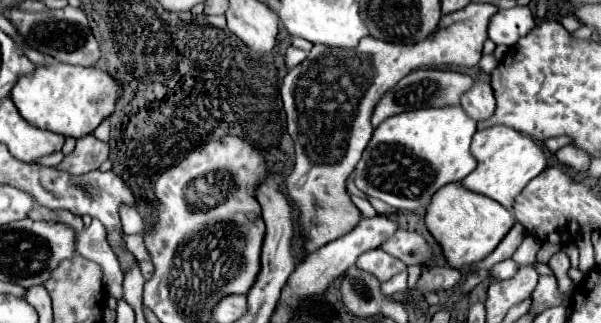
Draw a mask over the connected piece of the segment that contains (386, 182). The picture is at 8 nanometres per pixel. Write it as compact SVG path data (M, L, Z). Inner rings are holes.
M460 106L396 114L374 130L352 180L366 196L378 198L398 210L426 208L436 190L464 180L476 168L476 160L470 154L474 132L476 122L472 122Z

